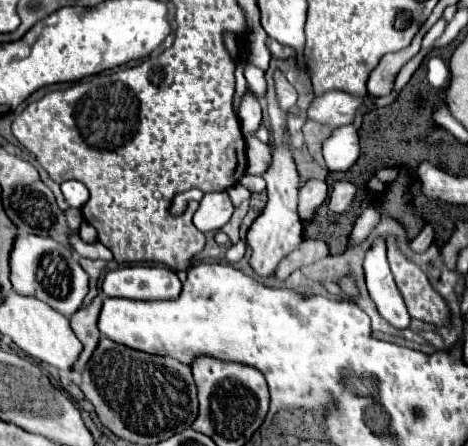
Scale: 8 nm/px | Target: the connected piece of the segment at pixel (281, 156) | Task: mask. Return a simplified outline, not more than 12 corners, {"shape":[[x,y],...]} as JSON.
{"shape":[[290,134],[262,174],[268,202],[248,230],[250,268],[268,278],[302,242]]}

